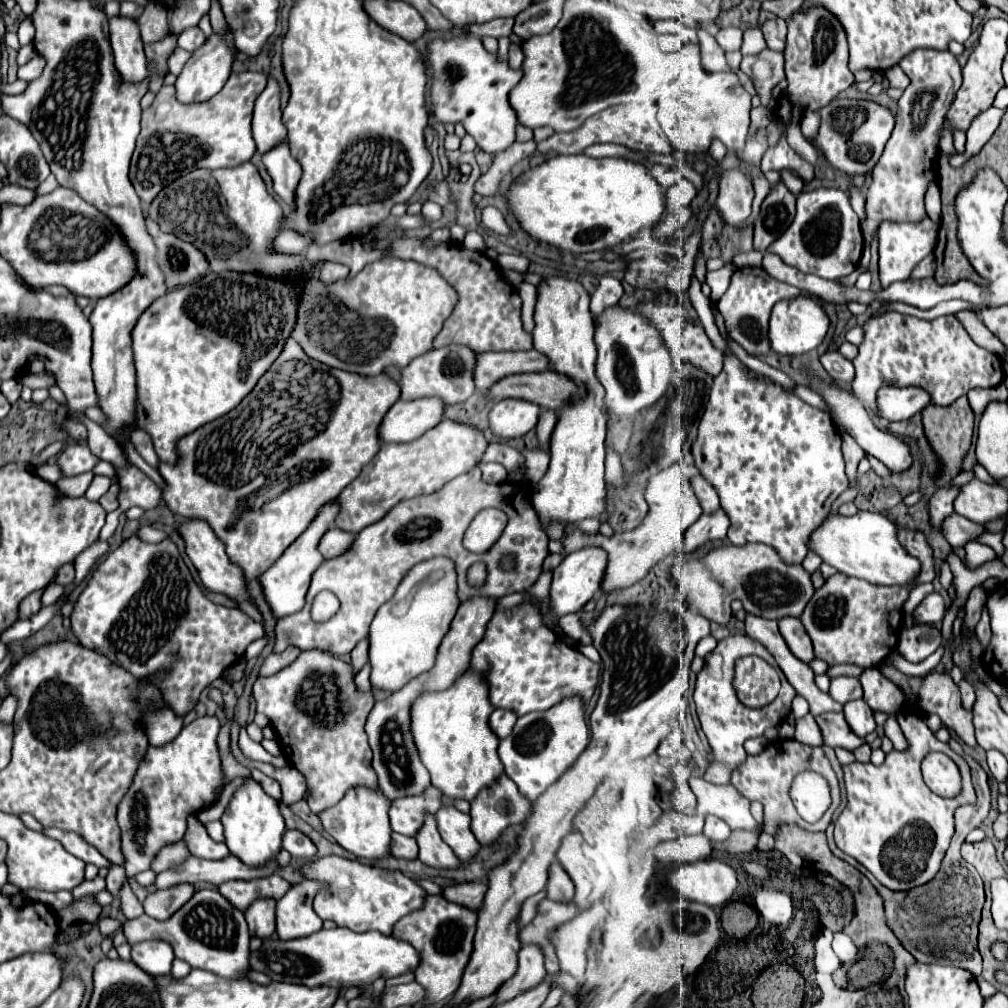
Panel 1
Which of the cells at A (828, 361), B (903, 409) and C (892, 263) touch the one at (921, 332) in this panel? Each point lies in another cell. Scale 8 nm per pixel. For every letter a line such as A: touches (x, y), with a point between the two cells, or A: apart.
A: touches (854, 371)
B: touches (901, 386)
C: apart

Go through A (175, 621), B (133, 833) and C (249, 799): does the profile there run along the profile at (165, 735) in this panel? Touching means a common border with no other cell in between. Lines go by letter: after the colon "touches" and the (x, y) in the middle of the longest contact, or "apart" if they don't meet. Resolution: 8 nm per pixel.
A: touches (174, 713)
B: touches (169, 742)
C: apart

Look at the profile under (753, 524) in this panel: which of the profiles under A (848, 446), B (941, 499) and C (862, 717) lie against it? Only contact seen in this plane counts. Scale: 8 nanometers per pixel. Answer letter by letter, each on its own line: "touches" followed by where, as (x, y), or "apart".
A: touches (844, 460)
B: apart
C: apart

